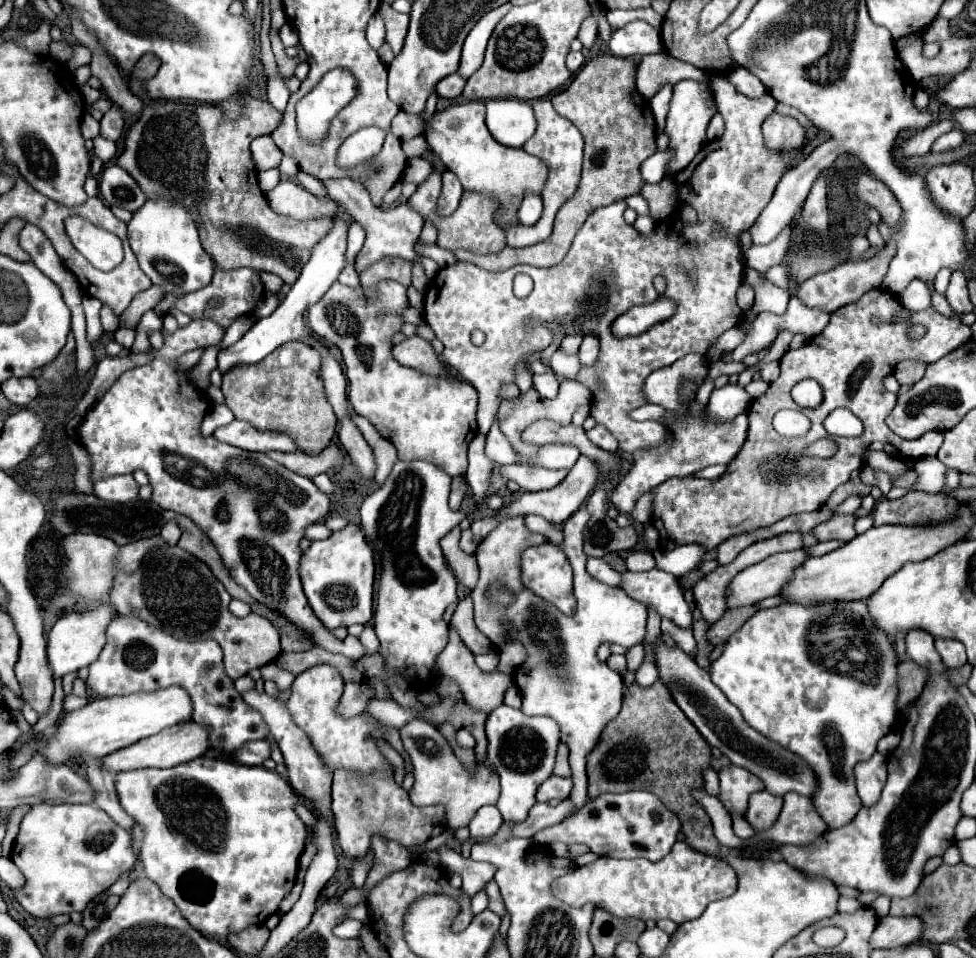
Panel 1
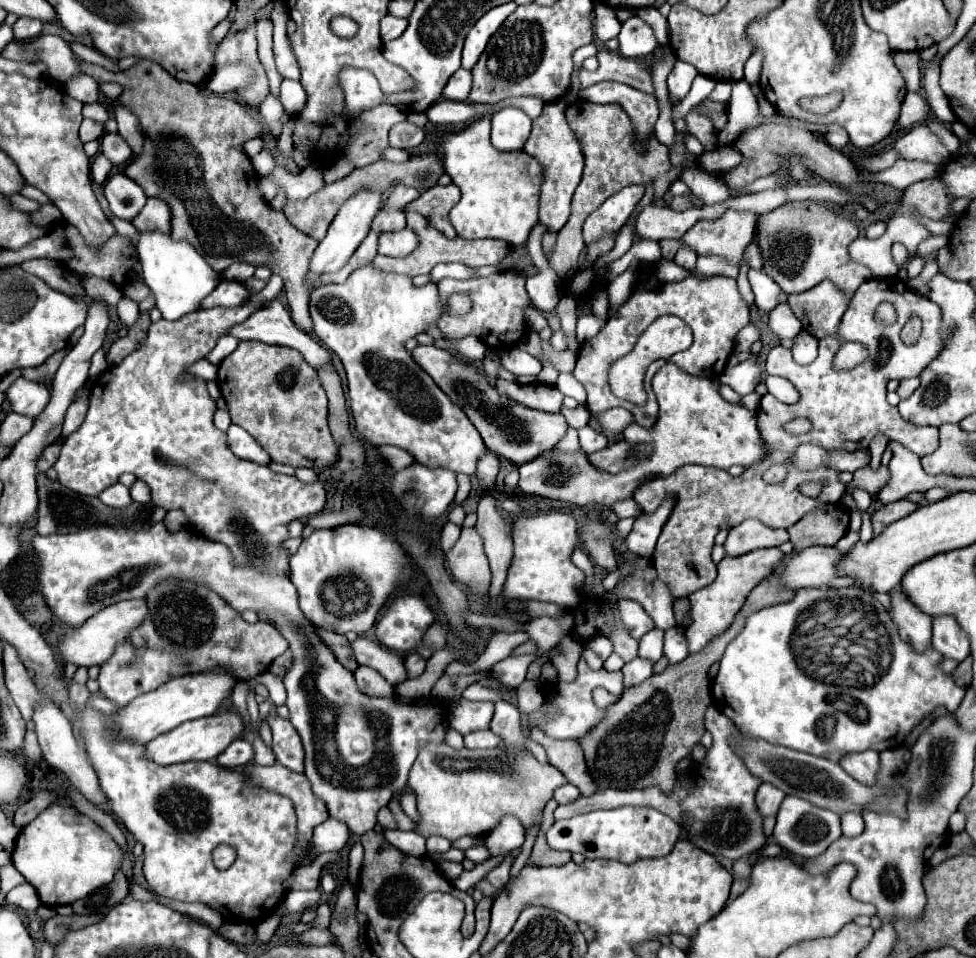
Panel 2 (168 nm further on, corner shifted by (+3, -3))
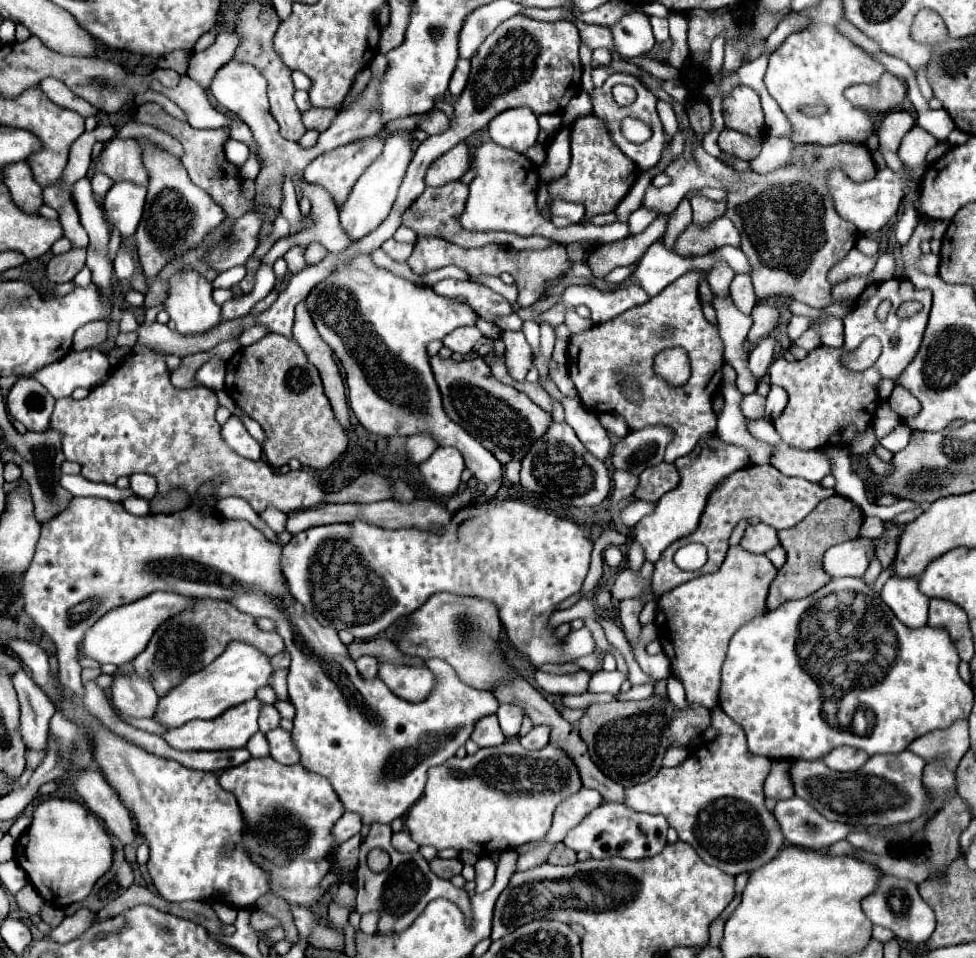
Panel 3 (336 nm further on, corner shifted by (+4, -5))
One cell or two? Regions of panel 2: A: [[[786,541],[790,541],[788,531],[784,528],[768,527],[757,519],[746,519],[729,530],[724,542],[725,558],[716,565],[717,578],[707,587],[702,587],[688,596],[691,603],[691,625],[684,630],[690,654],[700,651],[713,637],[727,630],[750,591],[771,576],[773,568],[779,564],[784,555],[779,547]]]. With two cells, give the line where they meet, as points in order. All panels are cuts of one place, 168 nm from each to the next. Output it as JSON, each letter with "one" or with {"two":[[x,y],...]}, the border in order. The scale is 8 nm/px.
{"A":{"two":[[778,548],[776,546],[756,548],[742,554],[725,556]]}}

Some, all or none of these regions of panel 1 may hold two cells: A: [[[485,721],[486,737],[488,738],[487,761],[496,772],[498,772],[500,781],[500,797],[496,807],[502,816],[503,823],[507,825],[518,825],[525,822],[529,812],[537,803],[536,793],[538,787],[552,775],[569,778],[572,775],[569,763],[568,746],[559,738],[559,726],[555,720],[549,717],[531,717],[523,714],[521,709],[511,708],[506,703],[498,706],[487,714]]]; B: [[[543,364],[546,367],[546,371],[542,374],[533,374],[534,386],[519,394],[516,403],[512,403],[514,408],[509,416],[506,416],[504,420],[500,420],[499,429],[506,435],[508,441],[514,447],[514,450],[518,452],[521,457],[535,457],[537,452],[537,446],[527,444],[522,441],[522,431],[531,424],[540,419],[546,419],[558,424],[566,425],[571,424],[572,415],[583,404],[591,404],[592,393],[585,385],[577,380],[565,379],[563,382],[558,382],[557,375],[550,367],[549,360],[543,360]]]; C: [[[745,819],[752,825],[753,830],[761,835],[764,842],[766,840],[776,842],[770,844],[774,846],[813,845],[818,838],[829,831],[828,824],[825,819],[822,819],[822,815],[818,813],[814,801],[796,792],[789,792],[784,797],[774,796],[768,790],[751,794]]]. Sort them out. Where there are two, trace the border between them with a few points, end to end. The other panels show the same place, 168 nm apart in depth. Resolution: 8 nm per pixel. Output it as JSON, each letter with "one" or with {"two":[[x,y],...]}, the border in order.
{"A":{"two":[[560,740],[556,746],[553,774]]},"B":{"two":[[561,382],[558,386],[557,394],[552,398],[542,397],[533,387]]},"C":{"two":[[783,797],[782,807],[773,824],[759,833]]}}

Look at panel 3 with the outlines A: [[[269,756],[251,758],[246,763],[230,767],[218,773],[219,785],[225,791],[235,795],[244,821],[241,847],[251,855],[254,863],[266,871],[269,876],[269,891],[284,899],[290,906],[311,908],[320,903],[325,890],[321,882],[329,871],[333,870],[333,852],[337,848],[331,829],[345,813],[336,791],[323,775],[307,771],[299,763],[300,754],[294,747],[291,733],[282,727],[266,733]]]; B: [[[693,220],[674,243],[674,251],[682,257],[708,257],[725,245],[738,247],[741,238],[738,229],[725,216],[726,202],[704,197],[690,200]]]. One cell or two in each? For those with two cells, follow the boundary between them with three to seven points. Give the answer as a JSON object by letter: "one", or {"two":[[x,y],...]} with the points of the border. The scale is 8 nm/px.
{"A":{"two":[[268,756],[284,764],[298,763]]},"B":{"two":[[724,215],[722,214],[702,225],[693,219]]}}

